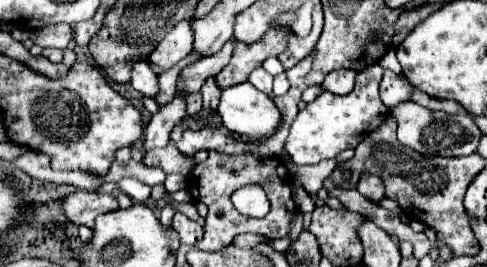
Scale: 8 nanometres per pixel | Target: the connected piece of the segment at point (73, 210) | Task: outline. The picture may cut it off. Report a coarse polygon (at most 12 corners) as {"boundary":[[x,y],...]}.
{"boundary":[[76,190],[62,200],[68,220],[94,228],[98,214],[118,210],[112,194]]}

